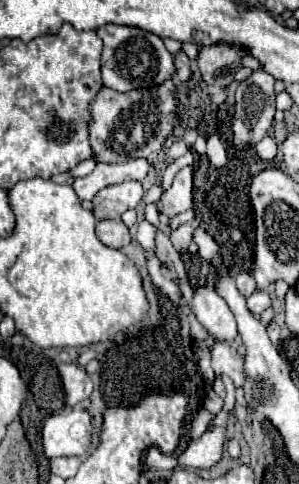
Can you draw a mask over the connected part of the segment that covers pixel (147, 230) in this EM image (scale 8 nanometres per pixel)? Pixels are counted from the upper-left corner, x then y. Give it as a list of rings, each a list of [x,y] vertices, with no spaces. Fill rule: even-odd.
[[[142,220],[138,224],[138,234],[136,234],[136,240],[140,242],[140,246],[144,250],[154,250],[154,238],[156,238],[156,226],[152,224],[146,224],[146,220]]]

